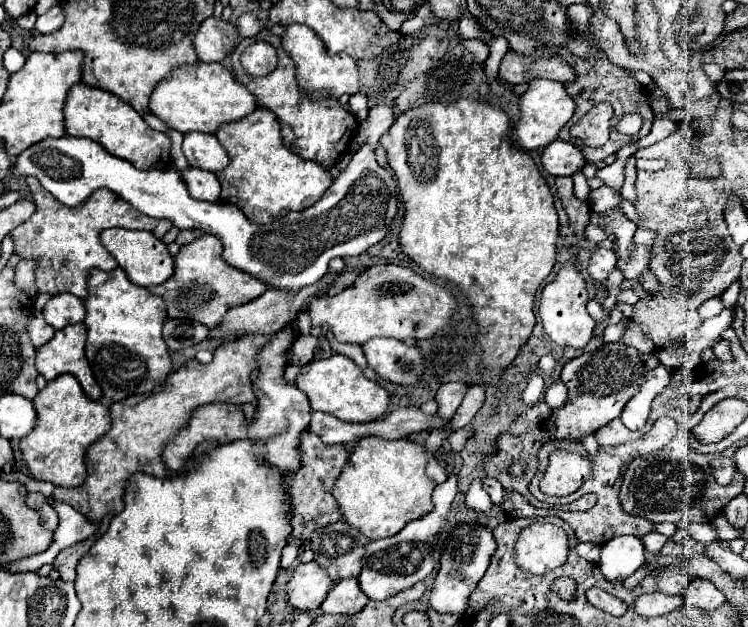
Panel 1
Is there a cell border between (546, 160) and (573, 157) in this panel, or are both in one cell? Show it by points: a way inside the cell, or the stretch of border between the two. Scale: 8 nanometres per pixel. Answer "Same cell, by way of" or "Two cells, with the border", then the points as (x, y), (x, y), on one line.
Same cell, by way of (570, 159)

